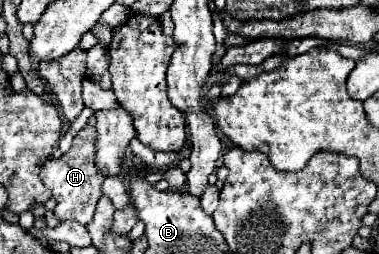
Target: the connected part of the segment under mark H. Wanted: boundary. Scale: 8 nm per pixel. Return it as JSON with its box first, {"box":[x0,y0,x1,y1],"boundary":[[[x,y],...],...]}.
{"box":[40,125,104,225],"boundary":[[[86,125],[76,137],[72,147],[60,159],[48,159],[40,171],[42,183],[52,191],[52,199],[56,201],[54,215],[60,223],[78,221],[80,225],[88,225],[92,221],[98,199],[102,197],[102,181],[104,175],[96,169],[96,129]]]}

